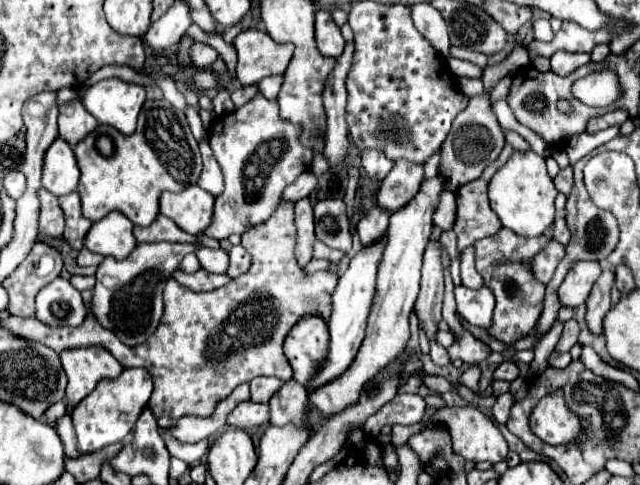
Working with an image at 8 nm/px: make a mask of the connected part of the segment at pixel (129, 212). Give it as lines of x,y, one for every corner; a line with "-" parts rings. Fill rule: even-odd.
166,100
146,102
142,106
134,134
122,134
108,124
98,124
96,130
76,144
74,154
80,168
78,194
82,198
82,212
92,222
104,218
112,210
120,210
134,224
148,226
158,214
160,194
164,190
180,192
182,188
196,184
202,172
198,142
190,132
188,120
182,110
-
100,136
112,140
112,156
104,156
96,148

